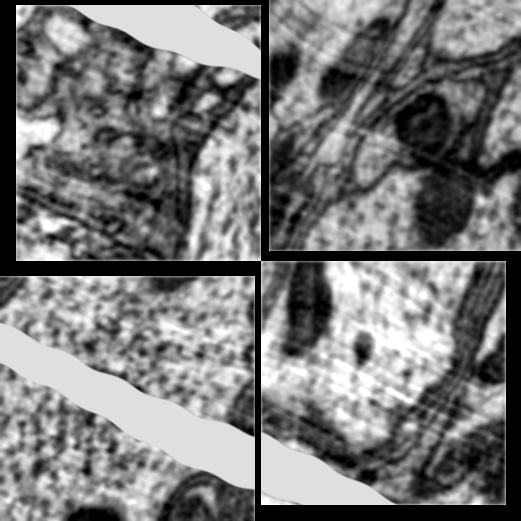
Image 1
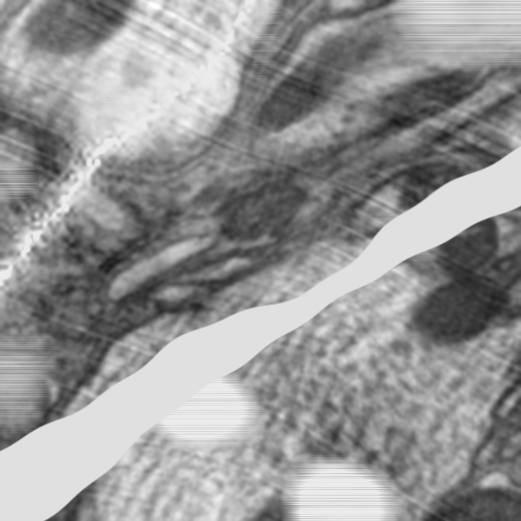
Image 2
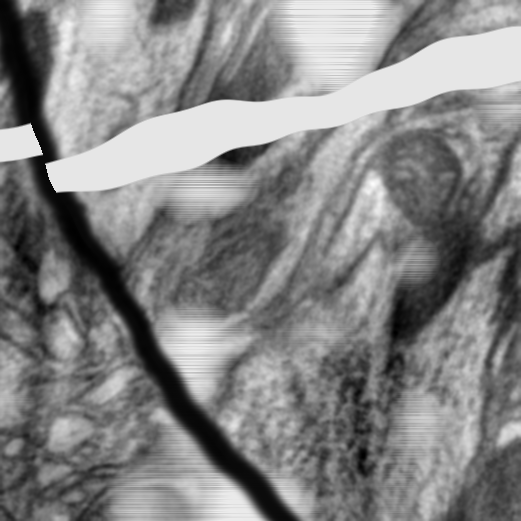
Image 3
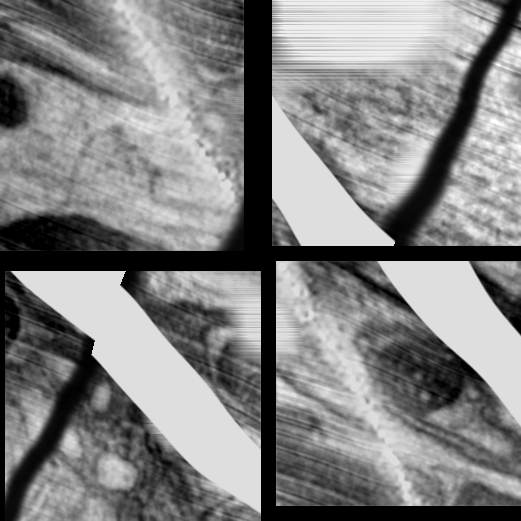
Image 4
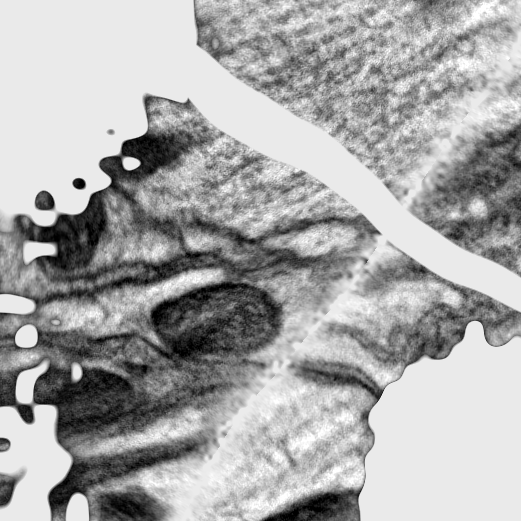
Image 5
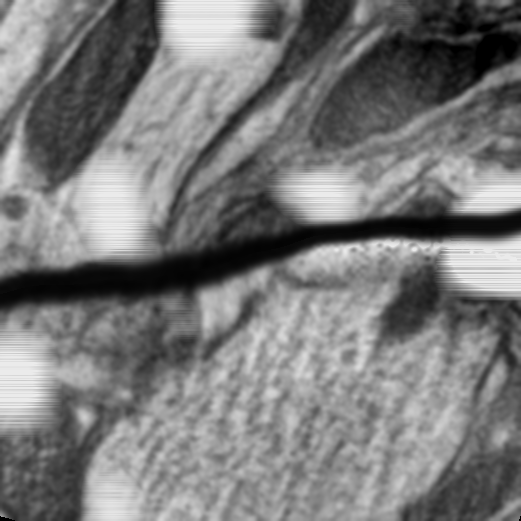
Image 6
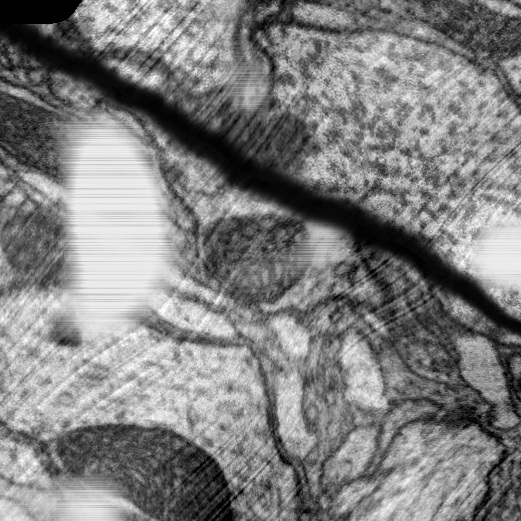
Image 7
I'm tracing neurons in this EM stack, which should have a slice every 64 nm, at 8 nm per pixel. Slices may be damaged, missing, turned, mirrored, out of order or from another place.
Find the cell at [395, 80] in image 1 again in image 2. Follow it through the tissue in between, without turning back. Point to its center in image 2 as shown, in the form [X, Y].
[469, 135]

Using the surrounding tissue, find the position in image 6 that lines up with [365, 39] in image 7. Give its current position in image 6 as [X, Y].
[460, 422]

